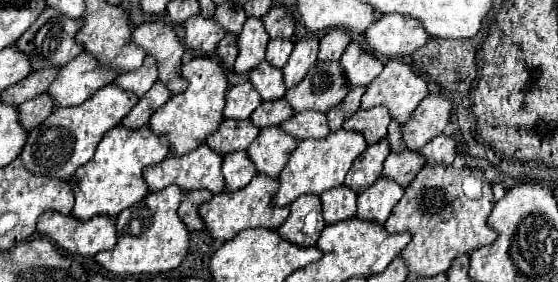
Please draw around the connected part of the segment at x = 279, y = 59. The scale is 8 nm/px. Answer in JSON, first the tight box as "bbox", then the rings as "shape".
{"bbox":[265,39,293,69],"shape":[[[271,39],[269,45],[267,45],[267,55],[265,55],[265,59],[267,59],[273,67],[283,69],[285,63],[287,63],[287,59],[289,59],[289,55],[291,55],[291,51],[293,51],[291,39]]]}

